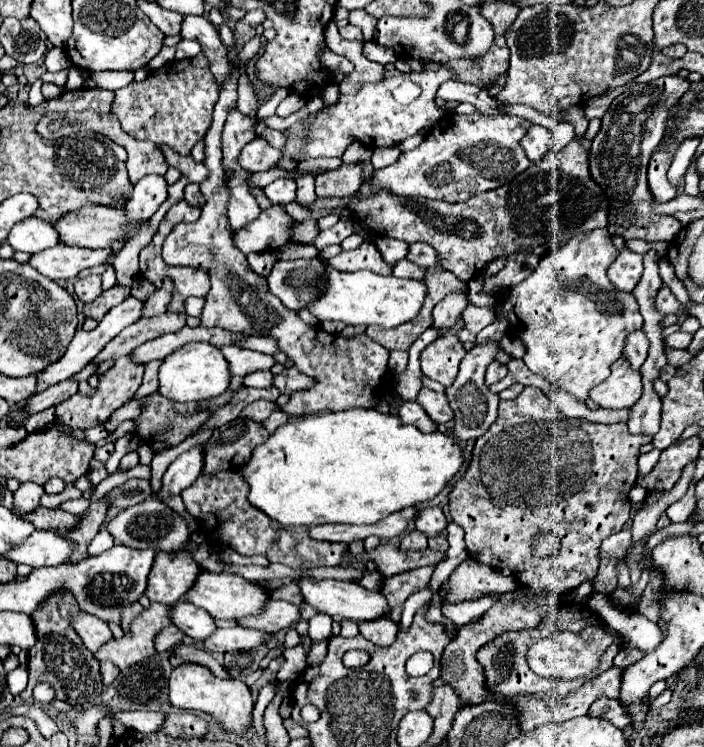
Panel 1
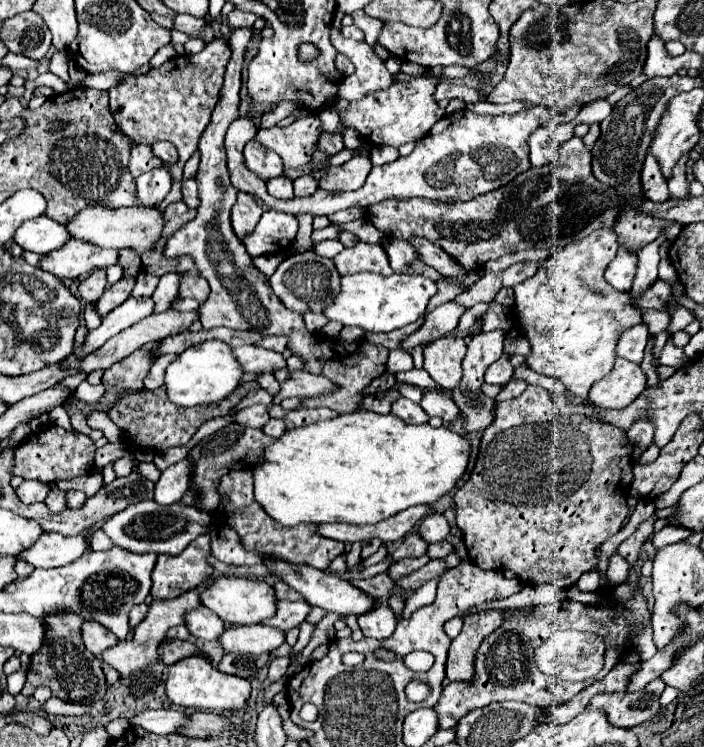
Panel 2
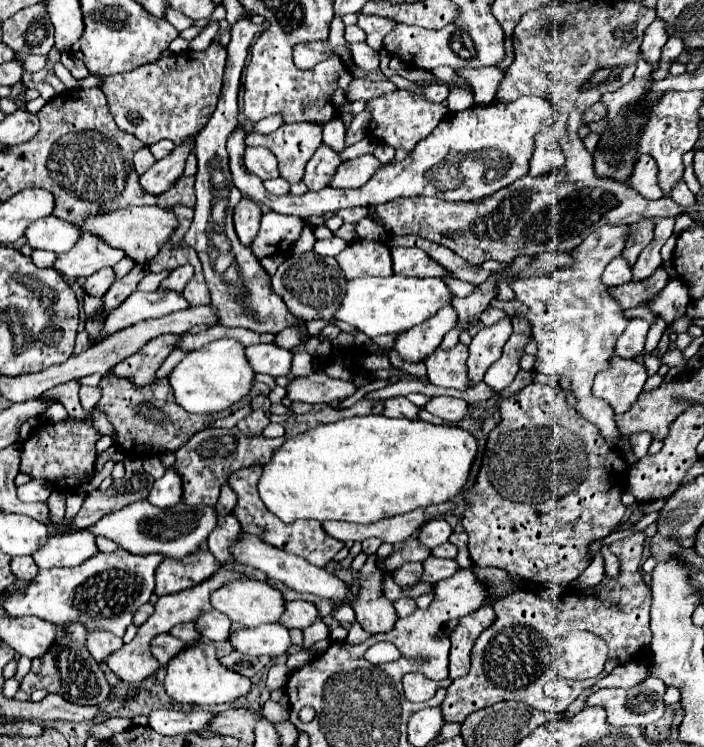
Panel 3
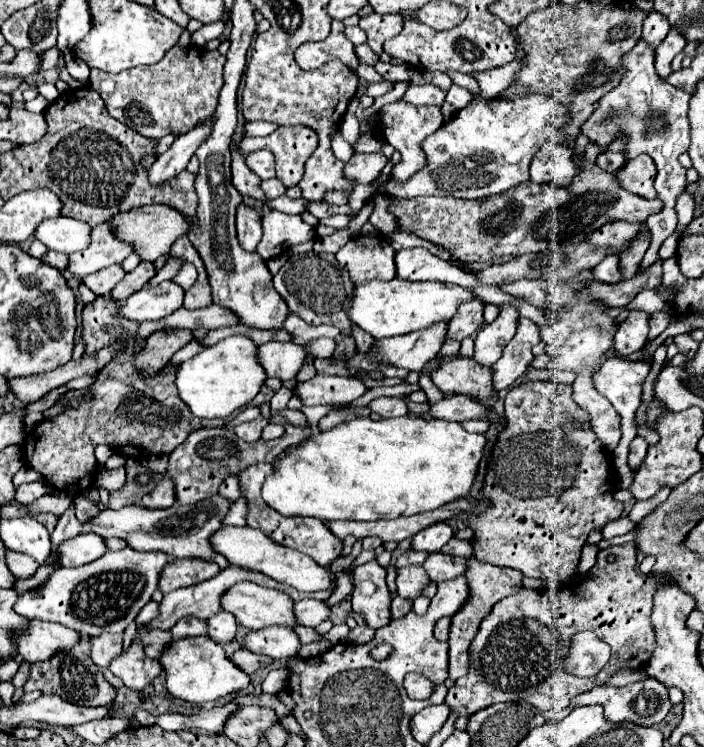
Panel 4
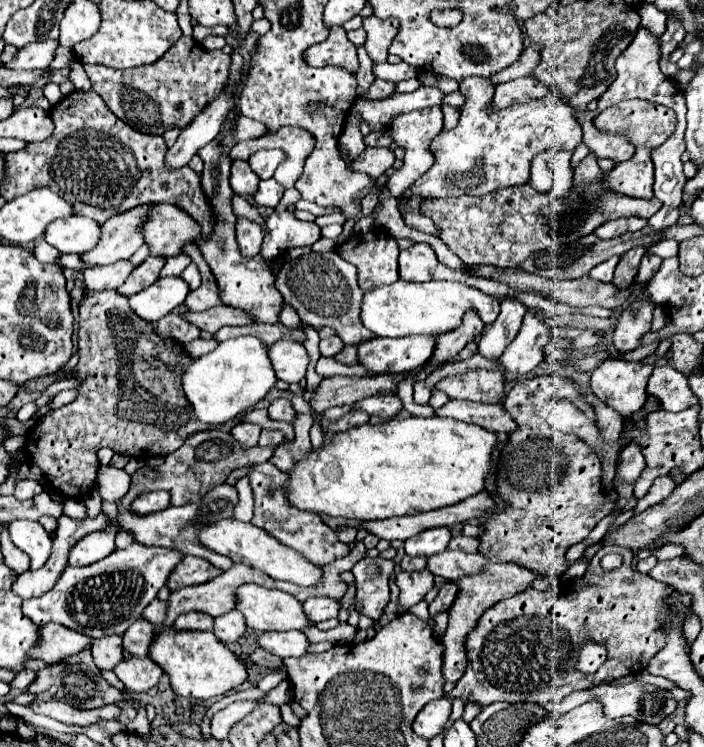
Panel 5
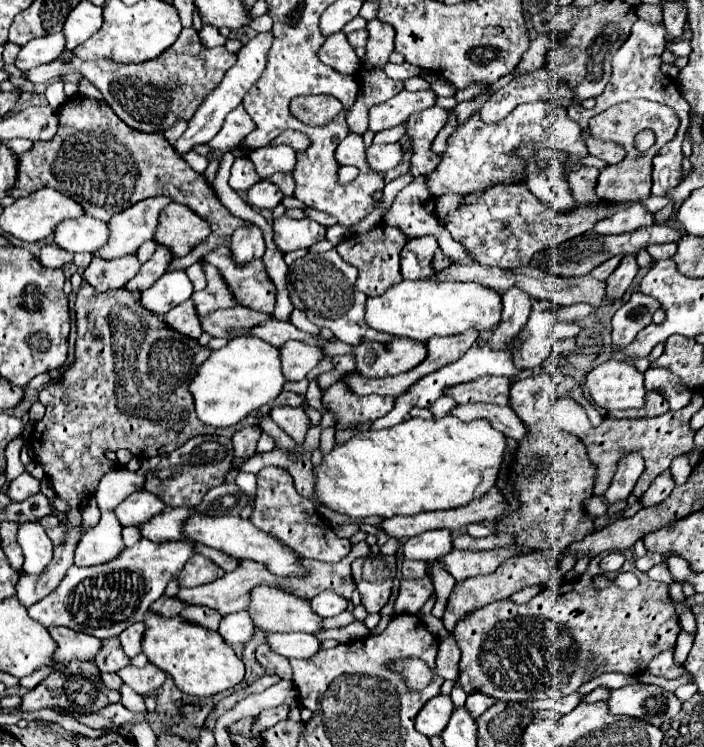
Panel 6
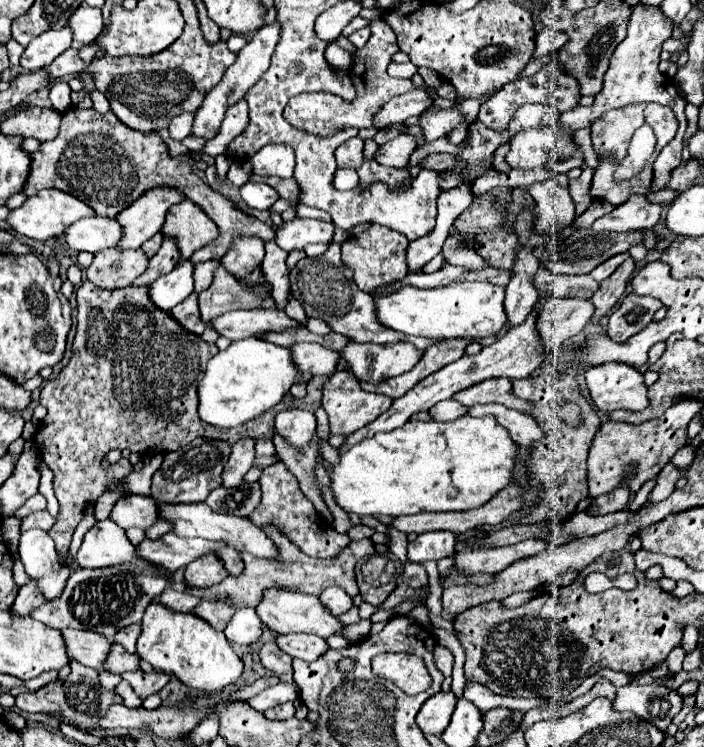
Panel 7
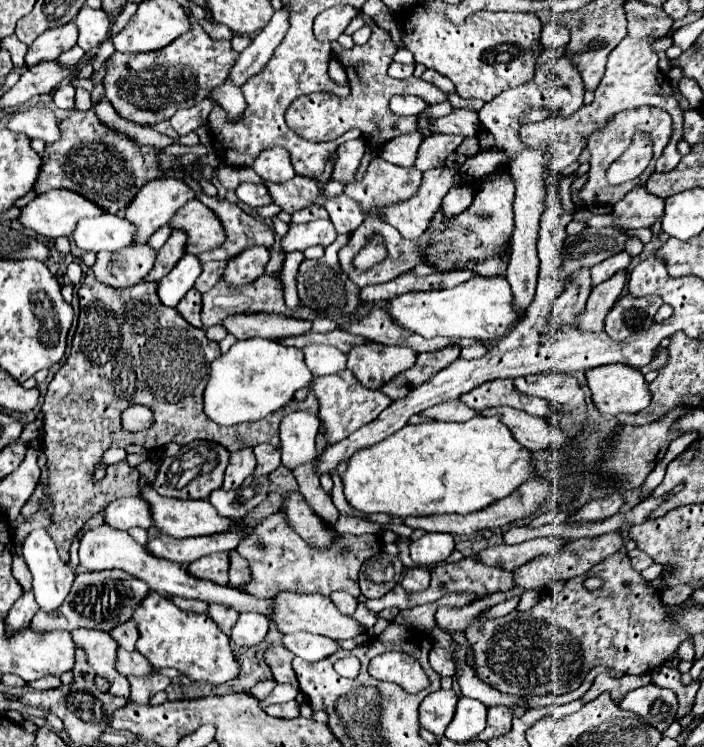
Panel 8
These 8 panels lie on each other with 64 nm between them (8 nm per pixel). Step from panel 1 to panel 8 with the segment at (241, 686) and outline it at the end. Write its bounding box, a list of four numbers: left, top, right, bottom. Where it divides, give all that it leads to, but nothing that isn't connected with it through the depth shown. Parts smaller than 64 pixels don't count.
[132,590,240,684]

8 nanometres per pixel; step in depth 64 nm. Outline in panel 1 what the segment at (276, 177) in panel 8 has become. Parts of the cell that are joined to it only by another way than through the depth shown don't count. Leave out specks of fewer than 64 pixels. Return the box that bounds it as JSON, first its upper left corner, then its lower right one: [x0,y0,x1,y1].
[240,138,282,172]

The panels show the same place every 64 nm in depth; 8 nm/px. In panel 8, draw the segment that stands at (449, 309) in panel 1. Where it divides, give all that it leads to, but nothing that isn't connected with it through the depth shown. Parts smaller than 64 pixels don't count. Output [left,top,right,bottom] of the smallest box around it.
[348,344,416,390]

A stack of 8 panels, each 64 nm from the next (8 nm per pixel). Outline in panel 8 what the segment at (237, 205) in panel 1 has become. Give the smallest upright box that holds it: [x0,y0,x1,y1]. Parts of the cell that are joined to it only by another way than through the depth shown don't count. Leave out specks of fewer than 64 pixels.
[224,246,270,288]

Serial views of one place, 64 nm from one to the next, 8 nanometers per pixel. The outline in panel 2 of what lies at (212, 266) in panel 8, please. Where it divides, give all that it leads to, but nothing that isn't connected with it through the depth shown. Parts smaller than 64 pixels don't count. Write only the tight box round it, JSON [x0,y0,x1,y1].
[152,272,180,312]

